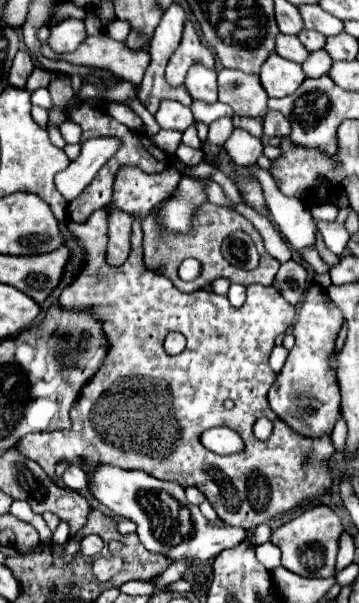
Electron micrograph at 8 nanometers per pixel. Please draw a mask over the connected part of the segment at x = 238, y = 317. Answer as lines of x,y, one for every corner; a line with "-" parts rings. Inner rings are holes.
172,164
160,174
146,174
138,166
118,168
114,176
112,204
114,208
134,216
132,254
122,266
110,266
104,258
106,230
104,230
102,210
96,210
86,220
86,224
74,224
74,222
68,224
68,230
72,230
72,234
86,248
88,258
76,282
60,294
58,302
62,310
88,310
96,316
96,320
102,322
102,330
108,340
108,354
104,358
102,368
94,374
92,382
84,386
84,390
80,392
78,400
70,410
72,428
58,430
58,432
26,434
18,442
16,450
24,458
40,464
48,476
54,476
54,468
58,462
68,462
74,466
110,464
124,470
144,470
146,474
160,480
178,480
184,488
196,486
206,494
206,498
210,500
212,508
216,510
218,518
224,524
254,530
258,524
268,522
276,514
290,512
300,504
304,504
306,500
314,500
330,492
334,484
334,476
328,470
328,460
334,456
336,448
332,444
330,434
322,434
322,436
298,434
288,424
284,424
268,404
268,390
270,384
276,380
276,374
268,364
268,356
274,348
274,338
282,334
286,328
290,328
296,316
296,308
290,302
286,302
276,288
272,286
264,288
260,284
252,284
248,286
246,302
240,308
234,308
226,296
216,296
212,292
184,294
172,282
168,282
168,278
146,270
143,262
142,218
146,218
156,204
168,198
168,194
174,190
180,178
182,174
-
168,332
180,332
188,338
188,346
182,354
168,356
164,352
162,342
-
128,376
152,378
154,388
140,388
140,390
112,388
118,380
-
228,398
234,400
232,410
224,408
224,400
-
260,416
266,416
274,422
274,432
266,442
256,440
252,432
252,426
-
210,426
228,426
236,430
244,438
246,450
234,456
216,456
214,452
206,450
198,438
-
308,454
310,454
310,462
304,460

